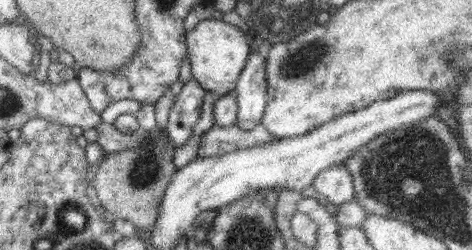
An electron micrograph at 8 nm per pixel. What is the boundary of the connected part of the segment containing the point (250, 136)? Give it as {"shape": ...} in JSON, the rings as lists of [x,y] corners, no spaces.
{"shape":[[[236,124],[215,125],[200,137],[196,158],[215,157],[239,148],[271,143],[275,139],[276,137],[271,135],[263,124],[258,124],[251,131],[241,129]]]}

